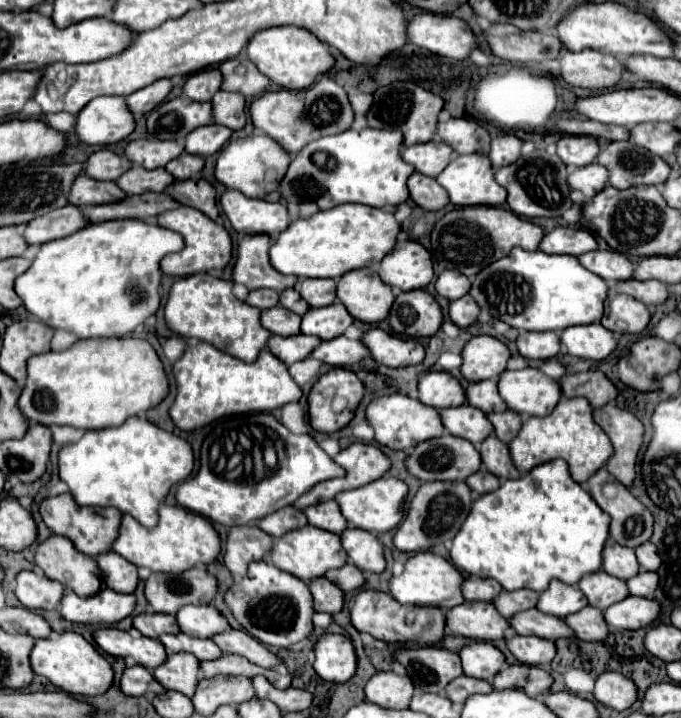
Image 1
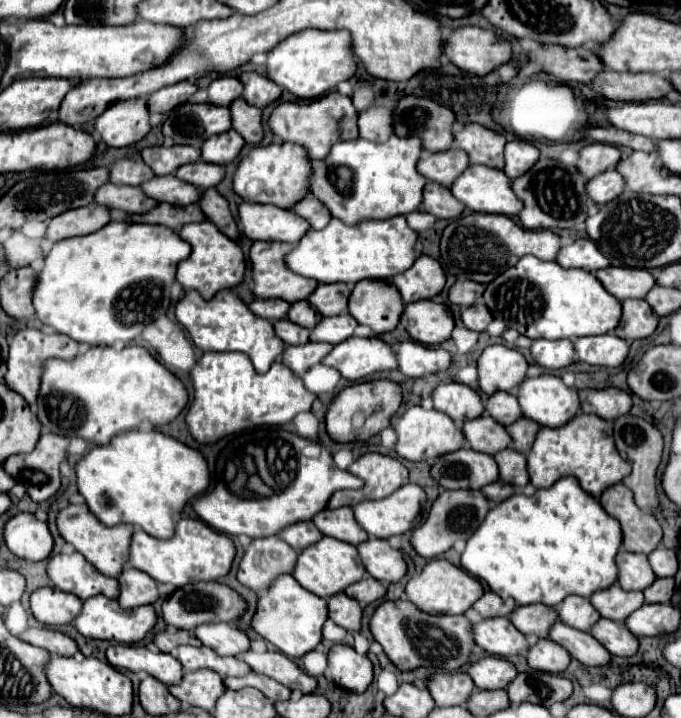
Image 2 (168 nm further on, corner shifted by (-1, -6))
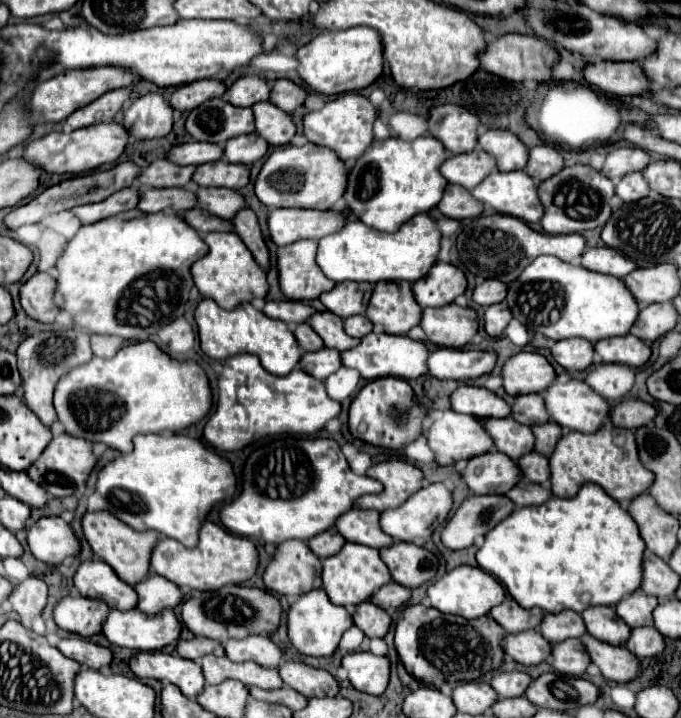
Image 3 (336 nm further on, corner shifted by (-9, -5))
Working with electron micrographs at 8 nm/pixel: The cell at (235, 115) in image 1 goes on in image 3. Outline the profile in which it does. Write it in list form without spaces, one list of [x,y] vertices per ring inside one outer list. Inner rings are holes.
[[[259,102],[253,106],[257,134],[263,136],[271,146],[285,146],[297,132],[293,118],[271,102]]]

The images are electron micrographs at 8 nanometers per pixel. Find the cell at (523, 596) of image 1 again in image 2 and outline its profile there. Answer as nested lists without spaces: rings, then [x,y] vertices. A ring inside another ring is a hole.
[[[521,605],[515,607],[509,615],[509,621],[521,631],[521,633],[535,633],[537,637],[547,637],[549,627],[557,621],[557,611],[549,605]]]

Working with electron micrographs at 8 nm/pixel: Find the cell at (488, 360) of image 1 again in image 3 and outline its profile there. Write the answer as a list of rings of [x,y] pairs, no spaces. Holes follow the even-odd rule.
[[[519,352],[503,366],[503,386],[511,396],[545,392],[553,380],[555,368],[541,354]]]

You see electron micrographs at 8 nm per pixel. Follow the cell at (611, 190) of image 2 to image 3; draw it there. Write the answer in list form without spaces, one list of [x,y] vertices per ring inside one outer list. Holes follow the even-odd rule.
[[[635,172],[621,178],[621,182],[615,186],[615,192],[623,202],[635,202],[649,196],[649,184],[639,172]]]

